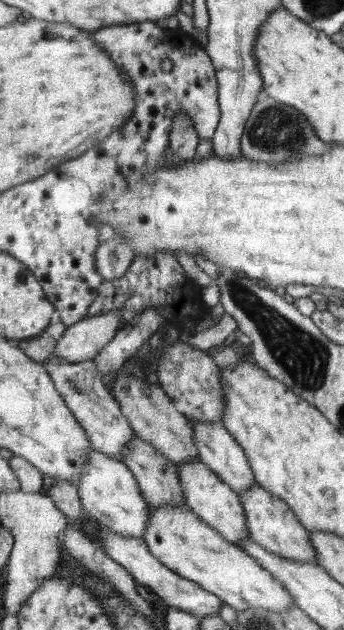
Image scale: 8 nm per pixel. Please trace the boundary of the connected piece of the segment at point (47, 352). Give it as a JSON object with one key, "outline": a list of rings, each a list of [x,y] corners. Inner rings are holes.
{"outline":[[[56,313],[52,317],[52,324],[42,332],[40,335],[36,335],[32,339],[22,339],[17,342],[20,343],[20,348],[24,348],[24,352],[27,353],[32,360],[44,363],[44,361],[52,354],[57,342],[62,338],[66,329],[65,324],[59,320],[59,314]]]}

